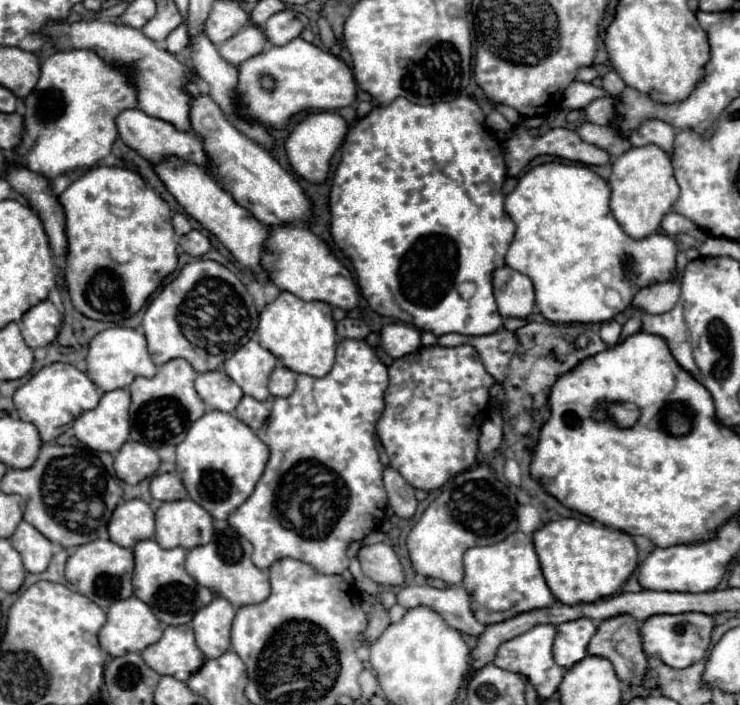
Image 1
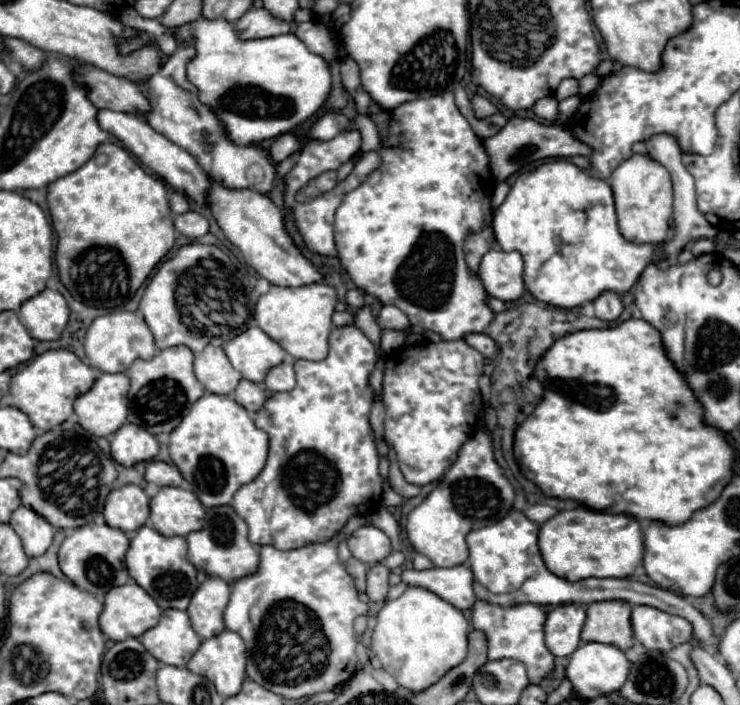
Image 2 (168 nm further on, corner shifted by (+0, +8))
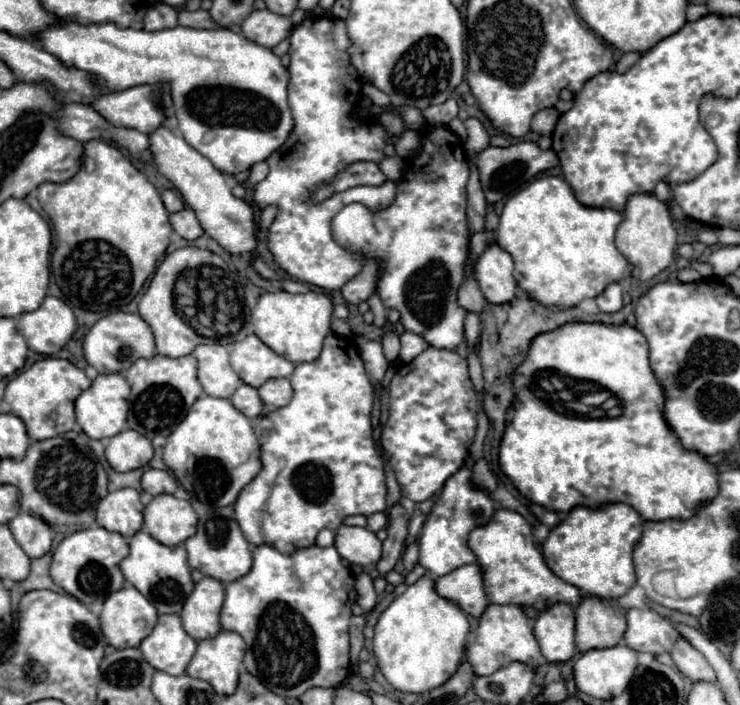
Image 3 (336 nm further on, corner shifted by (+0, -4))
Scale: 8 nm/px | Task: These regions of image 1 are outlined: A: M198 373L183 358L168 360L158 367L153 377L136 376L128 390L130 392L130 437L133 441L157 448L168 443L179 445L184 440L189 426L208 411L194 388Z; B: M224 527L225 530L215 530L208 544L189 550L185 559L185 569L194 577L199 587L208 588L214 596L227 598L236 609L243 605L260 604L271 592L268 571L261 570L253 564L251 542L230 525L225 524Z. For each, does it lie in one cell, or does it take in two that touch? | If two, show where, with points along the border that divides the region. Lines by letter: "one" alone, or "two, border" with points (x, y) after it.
A: one
B: one

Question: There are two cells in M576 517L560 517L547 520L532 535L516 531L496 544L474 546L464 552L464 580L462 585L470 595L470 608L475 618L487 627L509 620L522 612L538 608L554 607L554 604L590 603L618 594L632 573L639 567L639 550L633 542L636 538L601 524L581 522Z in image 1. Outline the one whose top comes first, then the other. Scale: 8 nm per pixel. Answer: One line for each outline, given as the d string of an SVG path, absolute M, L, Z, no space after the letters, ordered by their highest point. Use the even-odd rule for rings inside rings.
M560 517L547 520L542 528L532 534L535 551L542 569L543 577L558 603L568 606L590 603L618 594L632 573L639 567L639 550L633 542L636 538L627 532L620 532L601 524L591 524L590 520L581 522L576 517Z
M521 531L509 534L496 544L467 549L464 552L462 585L470 595L470 608L475 618L486 627L509 620L522 612L558 604L543 577L532 535Z

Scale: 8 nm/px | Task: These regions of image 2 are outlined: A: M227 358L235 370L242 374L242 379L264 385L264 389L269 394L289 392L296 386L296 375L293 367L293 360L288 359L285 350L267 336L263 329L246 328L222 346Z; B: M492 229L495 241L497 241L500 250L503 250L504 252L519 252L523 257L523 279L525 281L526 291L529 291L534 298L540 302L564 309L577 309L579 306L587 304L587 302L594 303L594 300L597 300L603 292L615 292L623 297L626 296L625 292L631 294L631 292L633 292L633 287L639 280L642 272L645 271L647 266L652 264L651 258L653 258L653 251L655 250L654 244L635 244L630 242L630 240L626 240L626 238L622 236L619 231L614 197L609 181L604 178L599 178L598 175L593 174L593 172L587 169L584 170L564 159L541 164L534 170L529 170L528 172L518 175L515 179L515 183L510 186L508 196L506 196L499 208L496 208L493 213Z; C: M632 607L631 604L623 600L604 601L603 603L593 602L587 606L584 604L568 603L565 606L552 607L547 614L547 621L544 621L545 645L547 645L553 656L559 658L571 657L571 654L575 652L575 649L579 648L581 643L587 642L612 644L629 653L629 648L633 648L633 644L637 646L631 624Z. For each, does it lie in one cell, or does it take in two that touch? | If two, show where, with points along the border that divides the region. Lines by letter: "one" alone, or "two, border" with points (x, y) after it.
A: two, border (288, 359), (274, 365), (266, 373), (263, 383)
B: one
C: two, border (587, 606), (585, 608), (586, 618), (580, 632), (581, 642)

